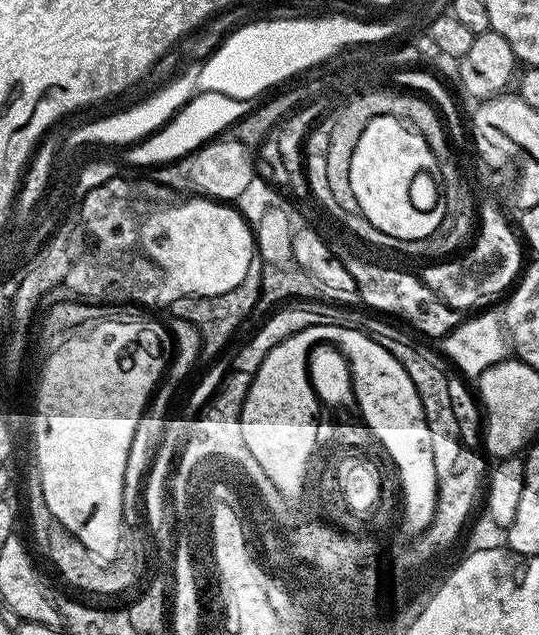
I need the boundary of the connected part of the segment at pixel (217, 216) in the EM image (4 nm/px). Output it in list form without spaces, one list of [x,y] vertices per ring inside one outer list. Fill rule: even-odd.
[[[211,198],[199,199],[176,202],[171,211],[156,215],[144,230],[147,251],[166,268],[166,276],[170,276],[170,280],[174,280],[174,284],[182,288],[184,297],[219,296],[234,290],[244,280],[249,263],[256,255],[253,229],[249,229],[241,214],[232,209],[235,207]]]

